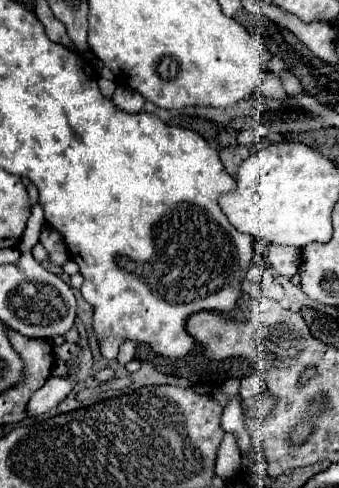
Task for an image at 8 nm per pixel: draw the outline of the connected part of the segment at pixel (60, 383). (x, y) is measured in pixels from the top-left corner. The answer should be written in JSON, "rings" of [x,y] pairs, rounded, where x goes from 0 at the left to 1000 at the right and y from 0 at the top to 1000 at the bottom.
{"rings":[[[195,766],[195,770],[147,770],[147,779],[136,779],[136,787],[88,816],[88,828],[77,832],[88,852],[118,852],[130,844],[147,844],[171,824],[183,824],[212,795],[224,791],[224,775],[218,766]]]}

